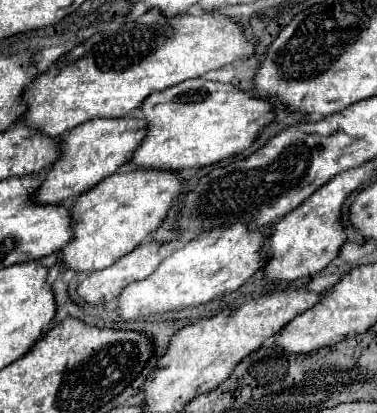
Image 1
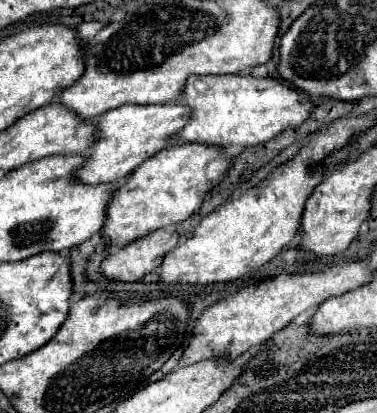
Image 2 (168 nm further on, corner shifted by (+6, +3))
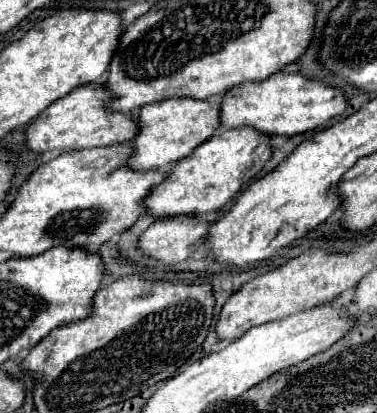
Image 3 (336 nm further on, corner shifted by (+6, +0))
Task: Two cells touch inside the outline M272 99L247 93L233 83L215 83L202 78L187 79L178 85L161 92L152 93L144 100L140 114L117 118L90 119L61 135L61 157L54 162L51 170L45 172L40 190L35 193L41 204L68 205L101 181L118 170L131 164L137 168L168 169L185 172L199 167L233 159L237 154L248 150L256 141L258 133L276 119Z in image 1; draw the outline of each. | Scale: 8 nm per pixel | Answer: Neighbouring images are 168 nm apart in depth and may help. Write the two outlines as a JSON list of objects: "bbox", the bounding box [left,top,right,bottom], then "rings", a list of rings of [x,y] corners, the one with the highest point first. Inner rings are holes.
[{"bbox":[129,79,276,172],"rings":[[[187,79],[144,100],[140,115],[147,121],[146,138],[129,161],[137,168],[185,172],[233,159],[248,150],[258,133],[276,119],[272,99],[247,93],[233,83]]]},{"bbox":[35,114,147,205],"rings":[[[140,114],[117,118],[90,119],[61,135],[61,157],[45,172],[40,190],[35,193],[41,204],[68,205],[101,181],[129,165],[134,152],[146,138],[147,121]]]}]

